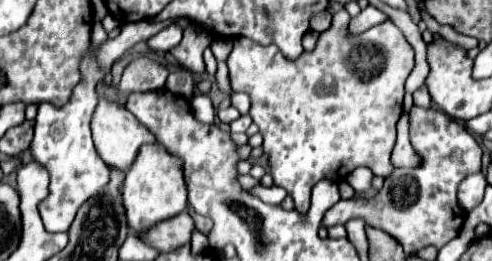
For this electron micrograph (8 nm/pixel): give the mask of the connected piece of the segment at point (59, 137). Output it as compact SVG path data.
M179 18L159 23L149 23L149 21L125 23L119 37L107 39L99 47L91 47L89 53L81 57L81 81L75 85L71 99L63 107L55 107L51 103L39 105L31 153L33 153L33 159L43 163L43 167L47 167L51 175L51 185L49 185L51 195L39 205L43 225L47 231L57 231L57 233L67 231L81 203L85 203L87 197L95 195L95 191L99 191L99 187L103 187L109 179L109 167L99 157L91 139L91 115L97 107L97 85L103 81L103 77L111 71L111 65L127 49L131 49L139 41L147 41L157 31L161 31L177 19Z

